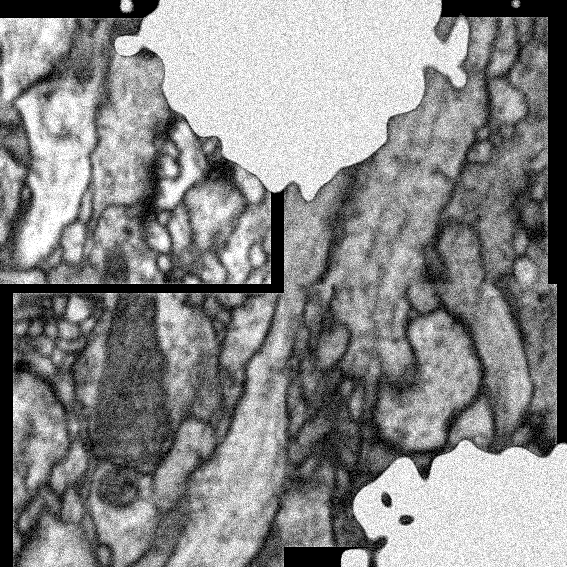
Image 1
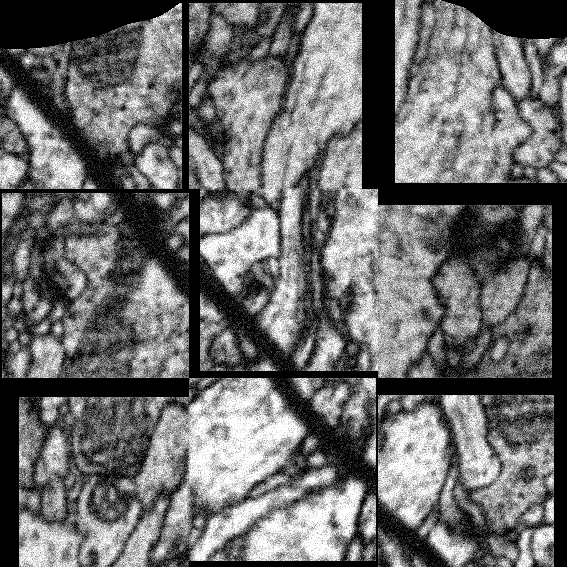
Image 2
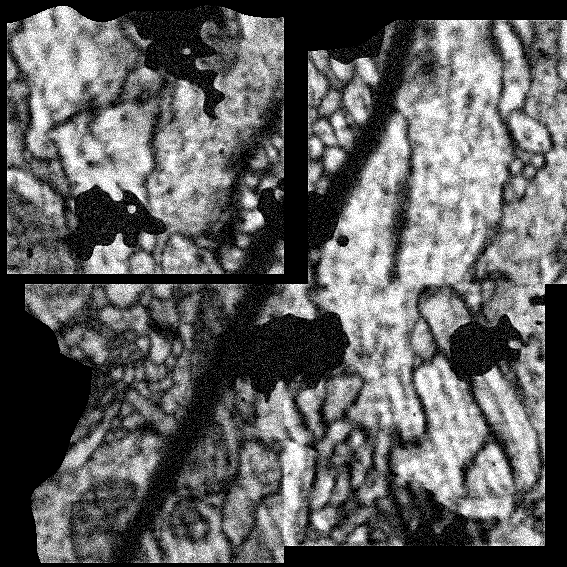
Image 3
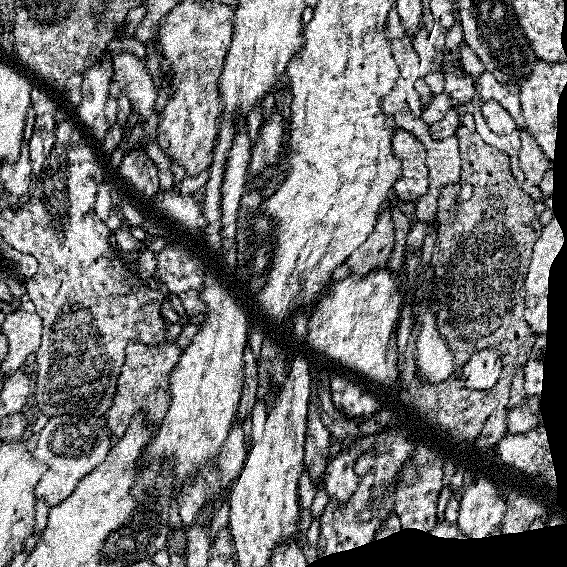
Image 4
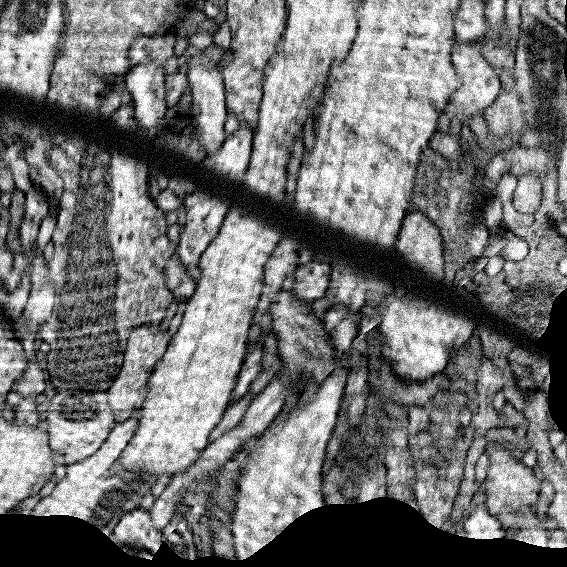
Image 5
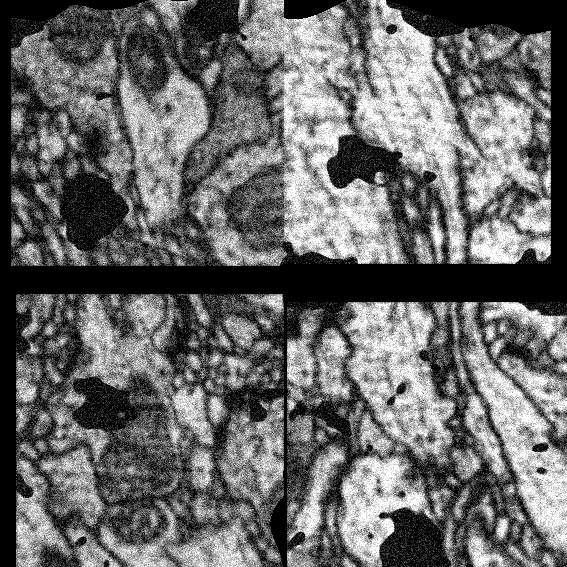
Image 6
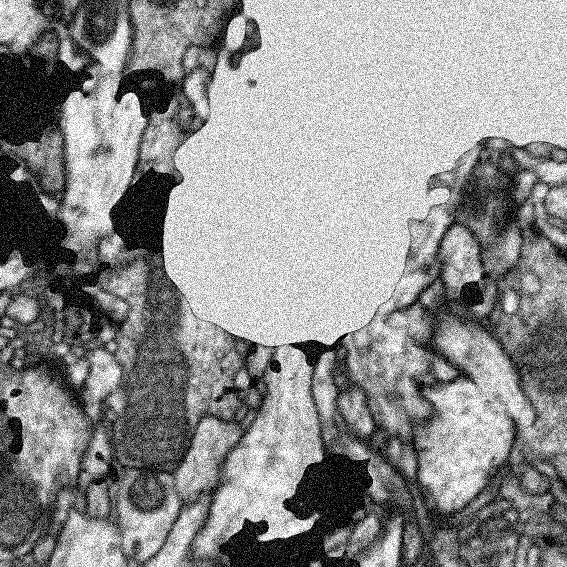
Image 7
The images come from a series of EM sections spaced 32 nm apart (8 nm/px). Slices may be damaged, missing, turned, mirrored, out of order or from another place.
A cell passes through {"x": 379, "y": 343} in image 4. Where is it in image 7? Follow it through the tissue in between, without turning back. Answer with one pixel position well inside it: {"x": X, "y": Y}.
{"x": 460, "y": 456}

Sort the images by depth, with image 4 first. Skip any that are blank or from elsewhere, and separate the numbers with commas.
4, 6, 2, 7, 5, 1, 3

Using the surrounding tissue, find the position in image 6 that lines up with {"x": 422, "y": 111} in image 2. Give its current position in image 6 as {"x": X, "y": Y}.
{"x": 329, "y": 134}

